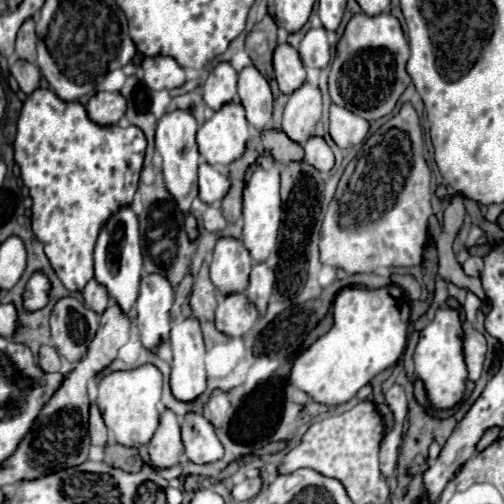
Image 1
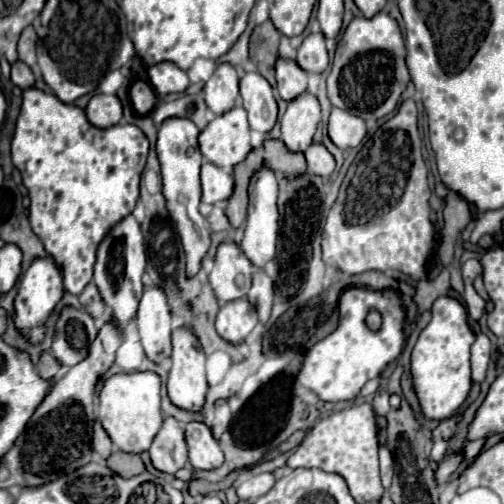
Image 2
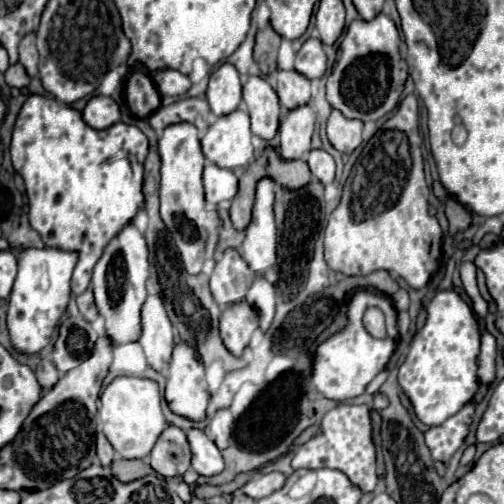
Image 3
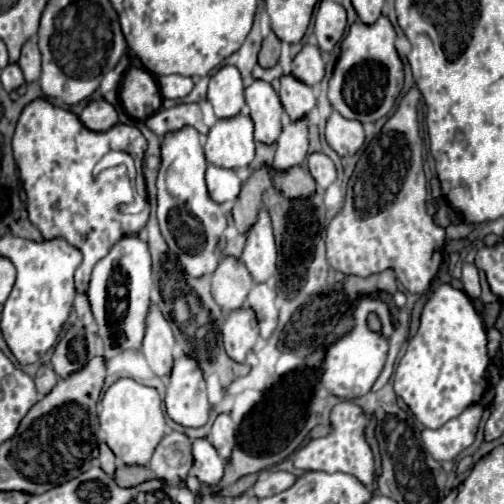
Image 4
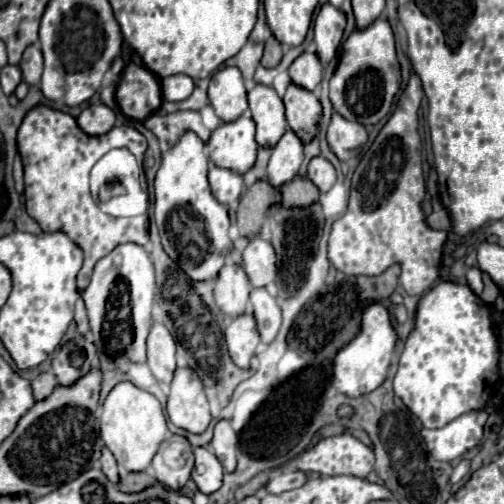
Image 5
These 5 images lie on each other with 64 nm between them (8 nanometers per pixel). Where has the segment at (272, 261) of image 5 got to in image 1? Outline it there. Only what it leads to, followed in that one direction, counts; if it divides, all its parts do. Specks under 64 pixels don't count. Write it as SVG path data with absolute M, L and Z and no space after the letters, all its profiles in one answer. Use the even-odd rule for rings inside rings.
M262 152L256 162L250 166L250 178L244 186L244 208L242 208L242 244L248 248L254 262L266 262L270 252L278 242L278 228L282 220L282 202L280 202L280 168L272 154Z

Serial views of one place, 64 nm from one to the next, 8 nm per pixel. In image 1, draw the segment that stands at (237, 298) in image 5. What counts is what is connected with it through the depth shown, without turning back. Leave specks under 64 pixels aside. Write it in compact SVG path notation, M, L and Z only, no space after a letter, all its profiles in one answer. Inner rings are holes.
M218 238L214 246L214 260L210 264L210 278L222 296L232 292L244 292L252 258L244 244L236 238Z

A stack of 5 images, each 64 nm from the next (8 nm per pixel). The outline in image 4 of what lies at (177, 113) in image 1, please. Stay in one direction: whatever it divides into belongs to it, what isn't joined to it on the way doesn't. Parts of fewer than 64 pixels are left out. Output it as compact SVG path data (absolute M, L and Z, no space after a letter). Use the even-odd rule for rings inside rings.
M192 126L168 132L162 138L162 166L158 170L158 222L168 248L178 254L182 268L190 276L202 276L216 270L222 256L222 230L226 216L222 208L210 200L204 180L206 158L200 134Z

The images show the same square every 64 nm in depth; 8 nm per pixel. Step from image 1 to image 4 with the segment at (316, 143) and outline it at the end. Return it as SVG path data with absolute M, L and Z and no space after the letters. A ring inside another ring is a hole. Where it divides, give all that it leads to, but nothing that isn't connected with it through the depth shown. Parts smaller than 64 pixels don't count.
M324 152L310 154L306 164L308 164L308 170L320 190L326 190L336 180L336 166Z

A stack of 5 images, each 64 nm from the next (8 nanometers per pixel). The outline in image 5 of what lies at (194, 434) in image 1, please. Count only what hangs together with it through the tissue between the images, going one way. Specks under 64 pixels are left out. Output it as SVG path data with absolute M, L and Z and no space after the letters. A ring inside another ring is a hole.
M196 446L194 456L196 456L196 466L192 470L192 480L204 494L216 492L222 486L222 476L224 476L220 460L208 446Z

